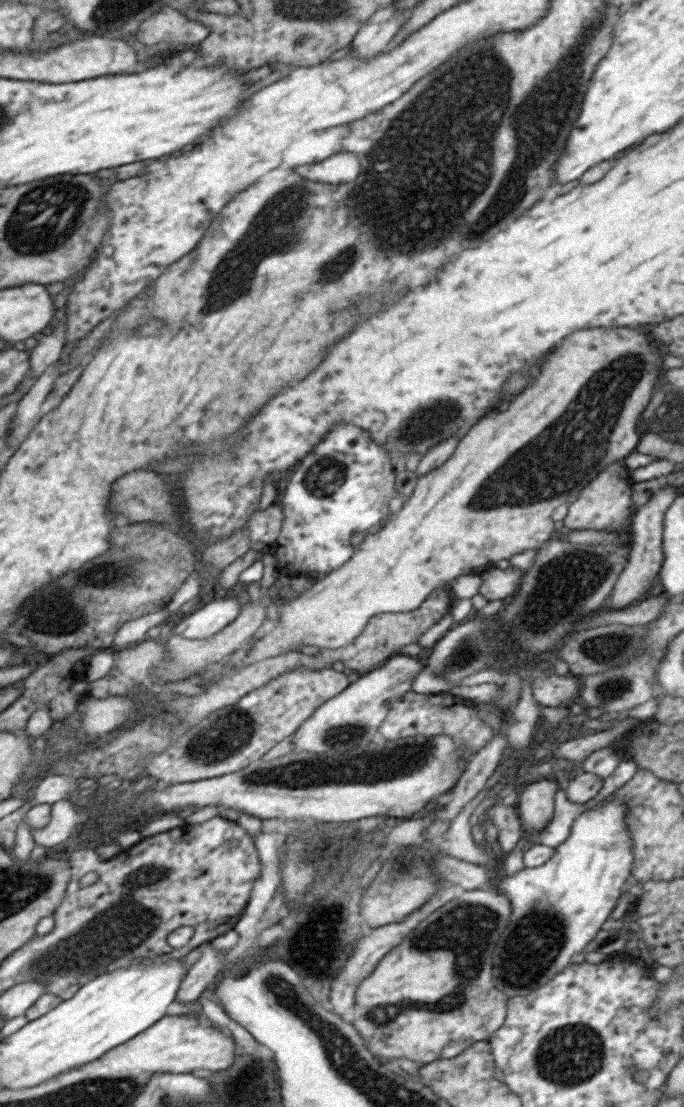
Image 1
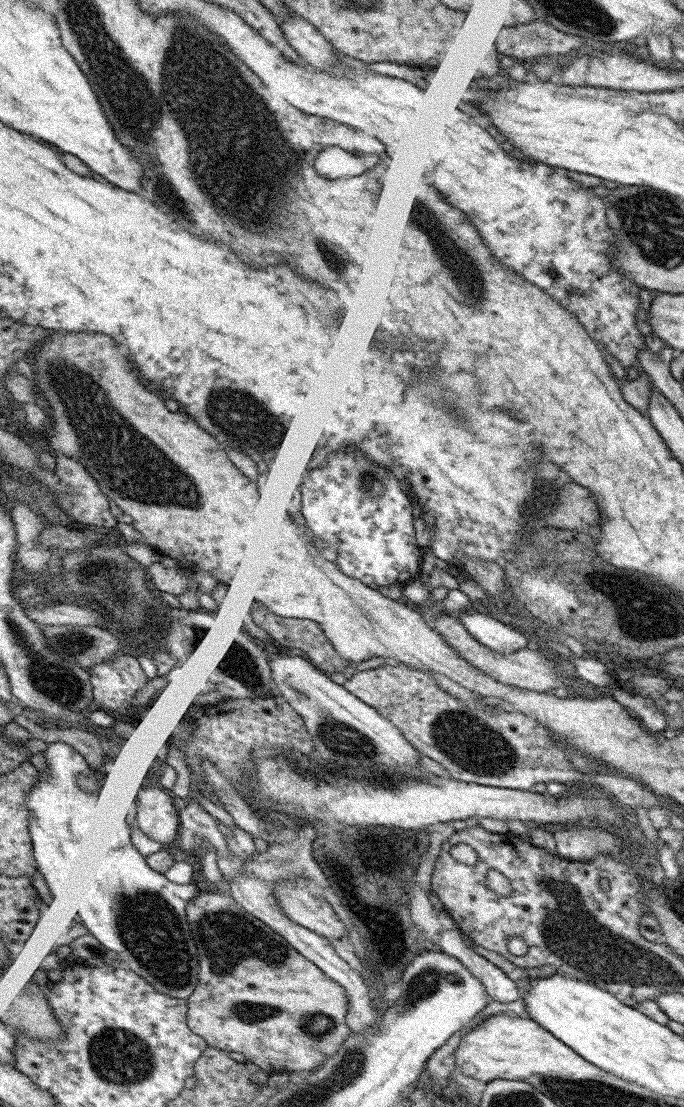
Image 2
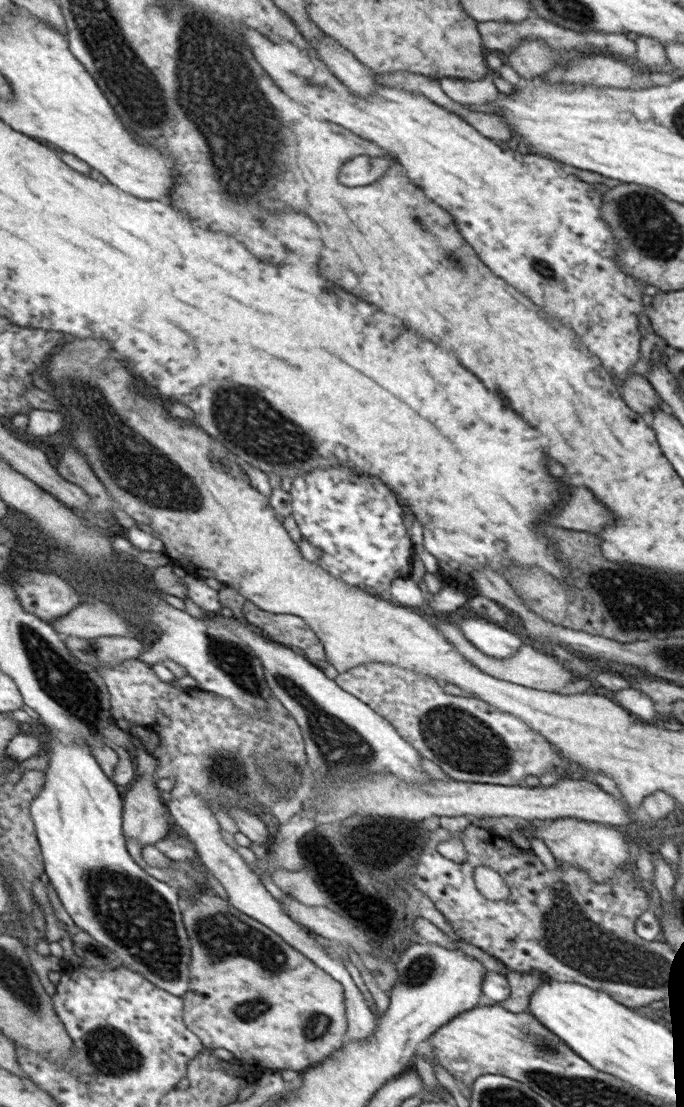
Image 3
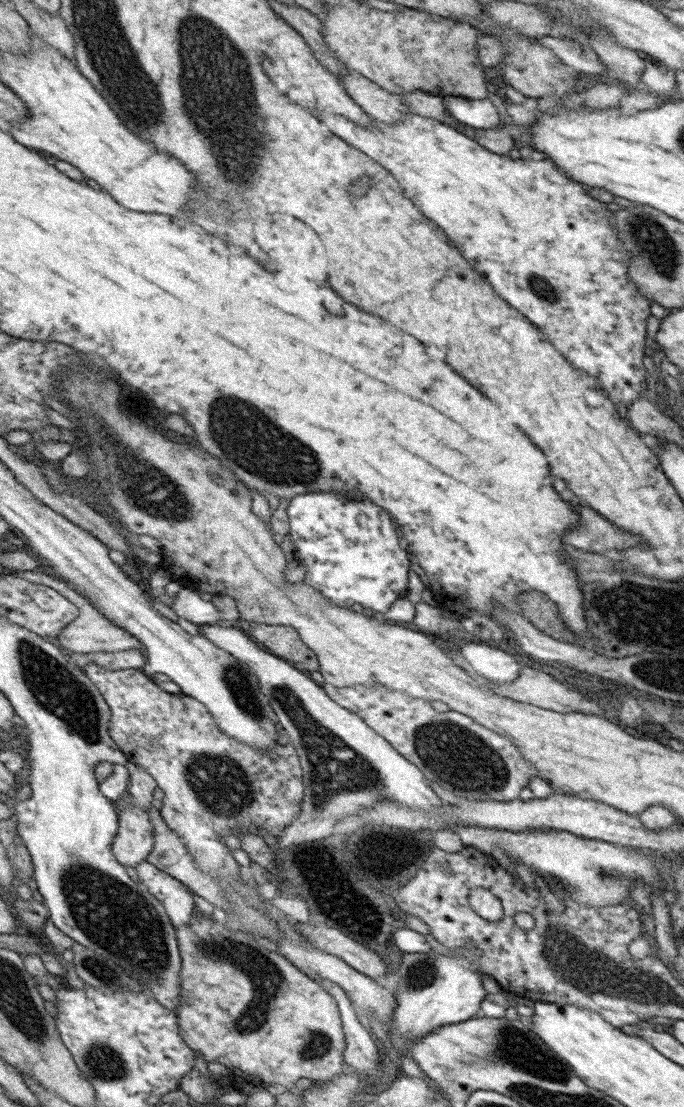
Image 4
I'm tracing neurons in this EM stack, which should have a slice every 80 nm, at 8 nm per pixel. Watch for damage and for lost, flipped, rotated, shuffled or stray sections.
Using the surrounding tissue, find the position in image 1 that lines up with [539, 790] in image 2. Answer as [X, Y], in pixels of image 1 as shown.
[154, 785]

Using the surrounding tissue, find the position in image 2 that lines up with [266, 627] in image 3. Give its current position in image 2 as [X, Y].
[276, 632]

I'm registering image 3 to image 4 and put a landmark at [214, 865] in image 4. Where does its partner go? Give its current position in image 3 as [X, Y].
[221, 853]

